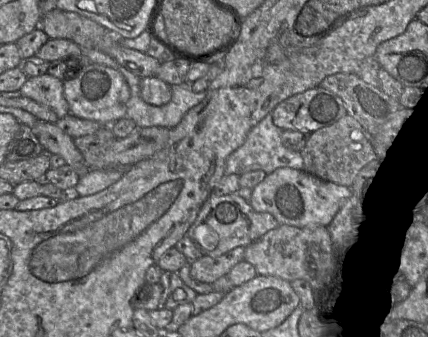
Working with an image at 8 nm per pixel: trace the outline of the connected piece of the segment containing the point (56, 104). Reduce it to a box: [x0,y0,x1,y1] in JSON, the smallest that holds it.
[20,73,70,119]

